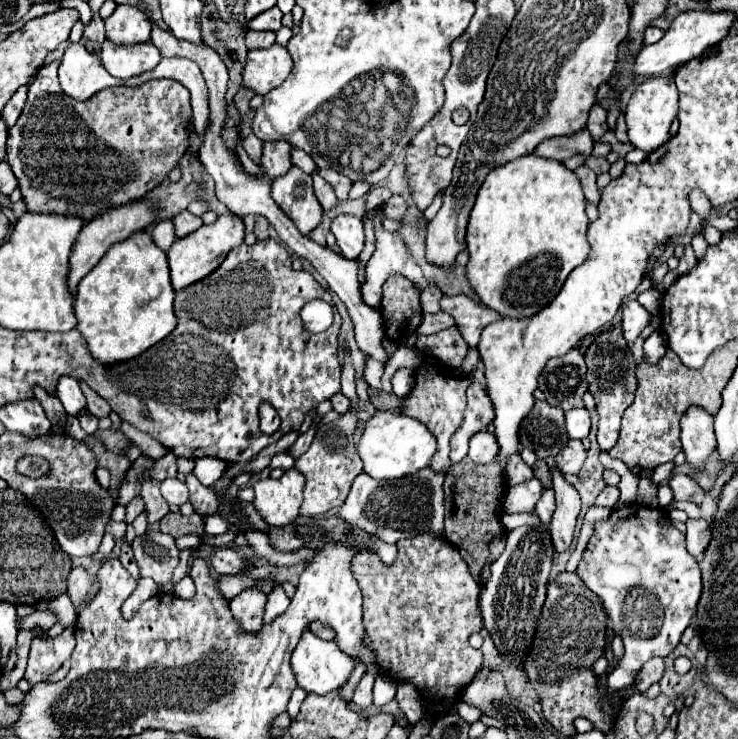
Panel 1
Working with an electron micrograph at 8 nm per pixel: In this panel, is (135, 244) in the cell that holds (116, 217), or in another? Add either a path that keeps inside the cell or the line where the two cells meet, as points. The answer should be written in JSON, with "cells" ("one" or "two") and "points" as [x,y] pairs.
{"cells":"two","points":[[76,297],[78,283],[99,263],[99,260],[103,258],[111,246],[126,240],[135,232],[150,228]]}

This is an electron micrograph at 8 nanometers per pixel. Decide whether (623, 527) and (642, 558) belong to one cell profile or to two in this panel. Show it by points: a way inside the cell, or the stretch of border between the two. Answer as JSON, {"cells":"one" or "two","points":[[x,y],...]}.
{"cells":"one","points":[[623,549]]}

